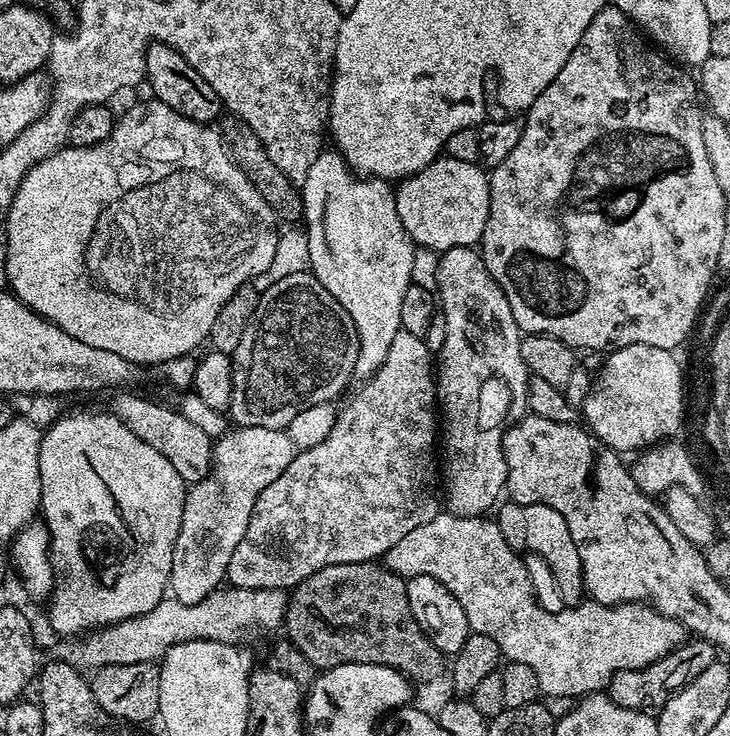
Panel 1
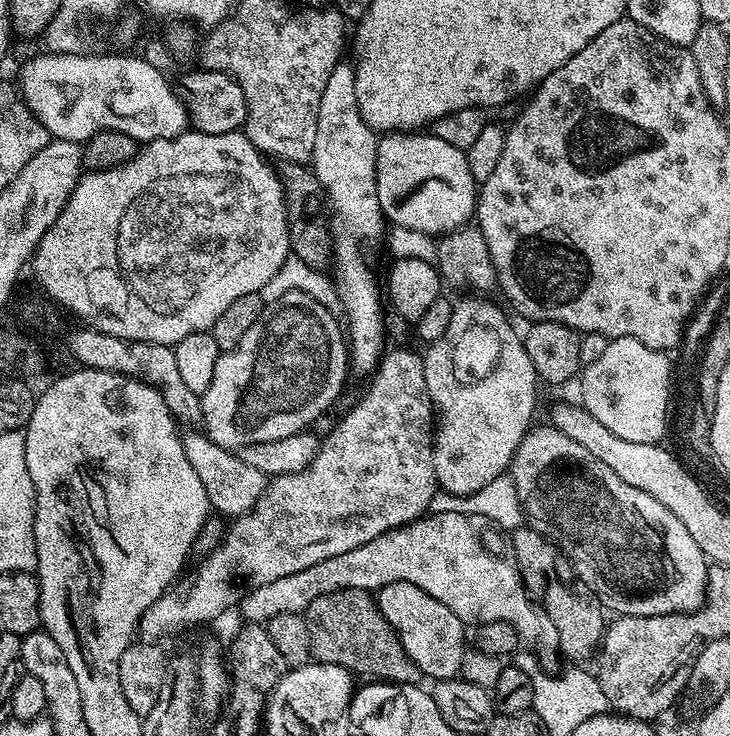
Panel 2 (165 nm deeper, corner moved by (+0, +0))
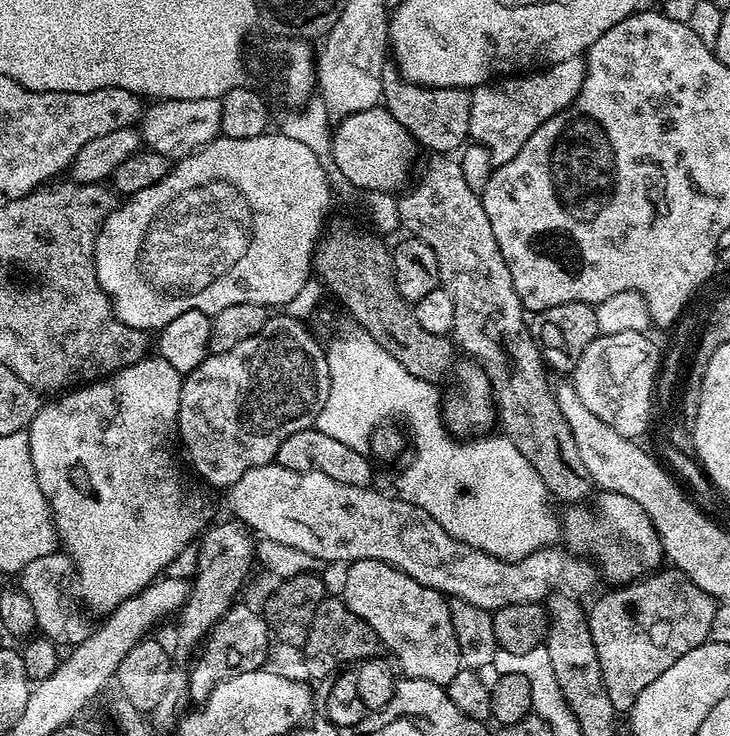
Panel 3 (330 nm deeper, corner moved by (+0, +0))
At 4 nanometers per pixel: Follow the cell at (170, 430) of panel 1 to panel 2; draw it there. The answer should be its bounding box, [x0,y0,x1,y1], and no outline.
[183,430,266,518]

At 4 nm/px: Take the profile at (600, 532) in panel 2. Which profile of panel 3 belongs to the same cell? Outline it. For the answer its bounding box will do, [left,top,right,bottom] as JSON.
[562,491,666,586]

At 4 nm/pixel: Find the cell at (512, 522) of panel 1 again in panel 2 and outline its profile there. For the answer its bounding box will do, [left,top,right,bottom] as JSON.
[538,558,606,662]

